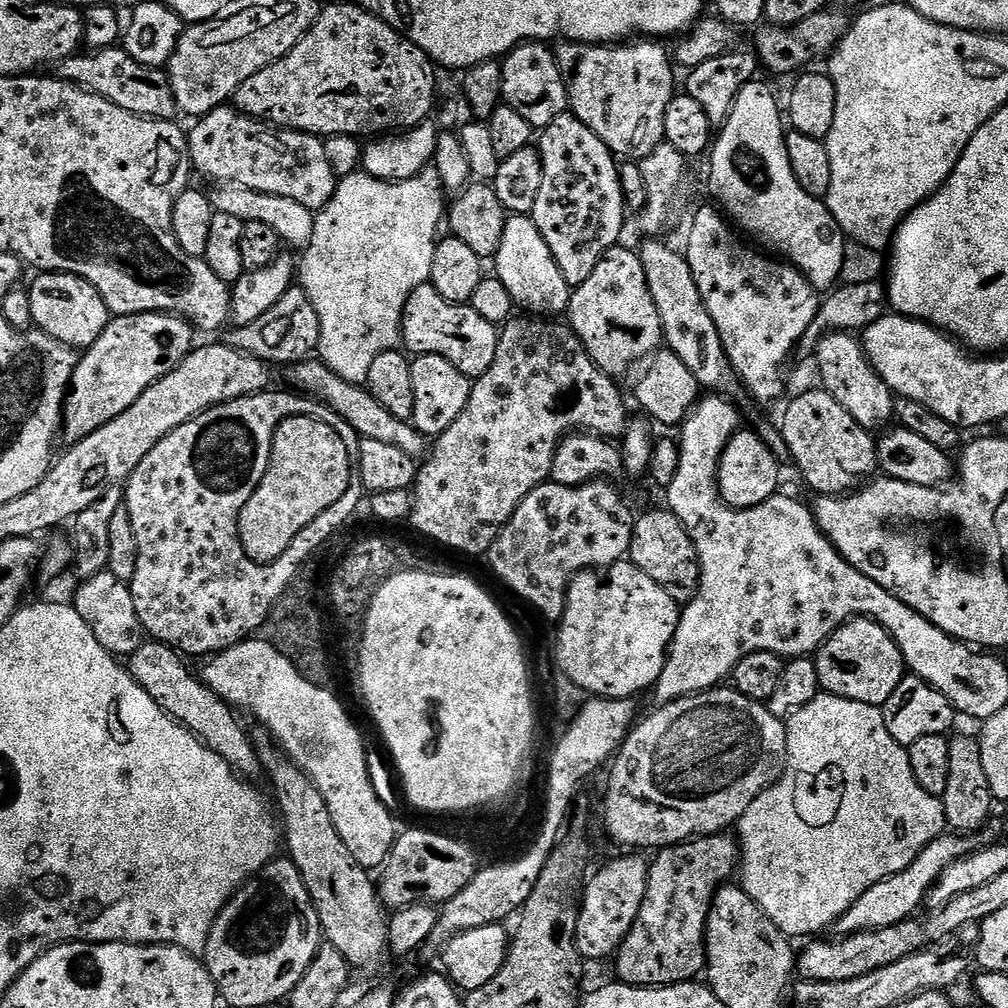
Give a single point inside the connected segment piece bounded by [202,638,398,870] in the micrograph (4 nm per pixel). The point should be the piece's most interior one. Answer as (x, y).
(306, 721)

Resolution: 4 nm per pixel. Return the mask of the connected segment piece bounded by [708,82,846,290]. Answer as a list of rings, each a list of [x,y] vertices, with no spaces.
[[[753,82],[741,91],[739,102],[730,110],[710,149],[712,177],[708,184],[716,195],[715,203],[731,217],[741,233],[749,232],[757,240],[757,245],[765,244],[769,253],[799,268],[813,288],[835,289],[841,283],[845,234],[838,226],[834,214],[830,214],[827,203],[819,196],[806,194],[806,190],[798,186],[798,178],[794,178],[794,166],[790,166],[790,154],[786,154],[786,120],[782,115],[781,101],[780,104],[776,101],[770,85],[764,84],[761,88],[758,85]]]

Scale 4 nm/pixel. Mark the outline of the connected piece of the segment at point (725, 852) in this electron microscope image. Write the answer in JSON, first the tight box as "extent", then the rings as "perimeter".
{"extent":[614,834,741,988],"perimeter":[[[717,834],[715,836],[701,836],[695,840],[685,840],[683,844],[673,844],[670,848],[661,848],[655,853],[656,857],[651,857],[648,866],[648,885],[646,886],[646,898],[642,902],[642,910],[638,910],[638,918],[630,930],[630,934],[622,942],[622,946],[616,951],[614,965],[619,983],[629,984],[635,988],[668,988],[672,984],[686,984],[695,981],[695,976],[705,971],[706,968],[706,930],[708,929],[708,915],[712,898],[717,890],[733,879],[732,875],[737,875],[741,867],[740,862],[740,845],[737,837],[732,834]]]}

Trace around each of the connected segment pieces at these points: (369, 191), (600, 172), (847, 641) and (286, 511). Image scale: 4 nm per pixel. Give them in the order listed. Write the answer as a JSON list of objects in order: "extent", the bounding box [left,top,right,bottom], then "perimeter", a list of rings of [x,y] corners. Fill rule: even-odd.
[{"extent":[298,166,446,385],"perimeter":[[[429,166],[414,178],[402,182],[379,180],[361,170],[349,176],[339,177],[334,190],[334,198],[330,198],[330,202],[326,207],[315,213],[316,229],[307,248],[303,249],[304,261],[301,259],[298,264],[298,284],[310,298],[310,302],[314,302],[314,310],[318,310],[318,322],[320,323],[319,359],[323,360],[326,366],[330,366],[330,370],[334,370],[334,374],[338,374],[338,378],[346,378],[346,382],[351,384],[367,385],[370,366],[373,365],[374,358],[378,358],[380,354],[395,352],[401,347],[404,331],[404,311],[408,299],[420,286],[429,283],[432,279],[434,250],[438,243],[438,237],[441,235],[440,224],[442,228],[442,221],[446,216],[446,200],[444,204],[444,199],[446,199],[444,183],[436,173],[435,167]]]},{"extent":[530,114,626,289],"perimeter":[[[565,114],[554,118],[550,126],[546,126],[538,136],[538,151],[542,158],[542,190],[538,193],[538,202],[534,202],[534,210],[530,213],[534,226],[538,226],[538,234],[546,238],[546,246],[550,246],[550,254],[554,254],[554,262],[558,262],[558,270],[562,270],[562,278],[572,289],[582,286],[590,274],[594,274],[598,262],[612,248],[617,247],[620,235],[626,223],[626,205],[624,191],[620,181],[620,169],[617,157],[577,116]]]},{"extent":[814,618,906,706],"perimeter":[[[857,618],[845,624],[815,653],[814,659],[821,689],[827,695],[850,698],[854,702],[883,706],[906,675],[904,659],[894,638],[871,618]]]},{"extent":[239,416,354,565],"perimeter":[[[291,416],[279,424],[271,446],[271,461],[267,472],[259,483],[258,490],[239,515],[239,540],[246,556],[258,565],[277,563],[283,559],[292,542],[318,516],[329,510],[349,489],[350,474],[354,462],[349,457],[345,442],[335,433],[334,428],[322,420]]]}]

